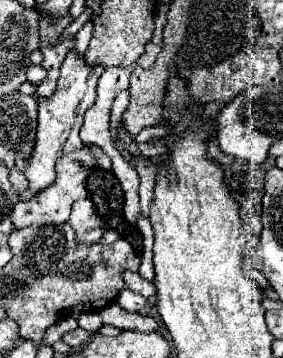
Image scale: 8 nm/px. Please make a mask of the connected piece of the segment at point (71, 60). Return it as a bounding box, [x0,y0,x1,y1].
[20,47,102,199]

